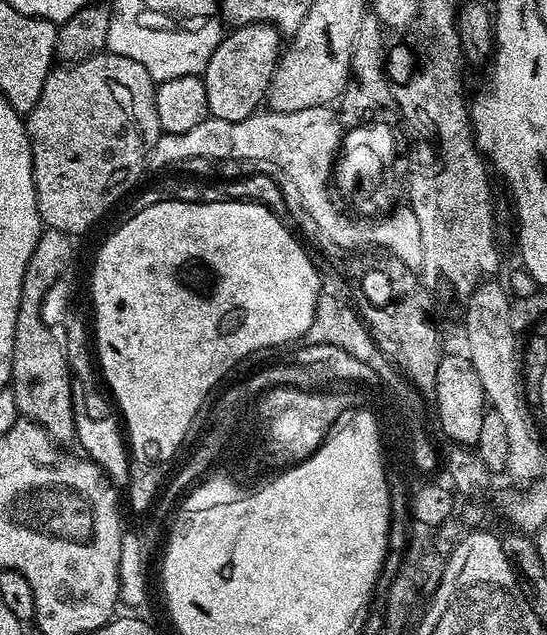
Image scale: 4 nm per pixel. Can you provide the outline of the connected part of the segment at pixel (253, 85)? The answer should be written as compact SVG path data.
M268 23L260 25L242 25L232 30L234 33L226 32L221 38L219 47L211 55L207 63L203 80L207 87L207 103L209 104L209 116L215 119L227 119L228 121L242 121L258 112L262 108L269 92L269 84L273 73L277 70L279 54L283 49L282 34L274 26Z

